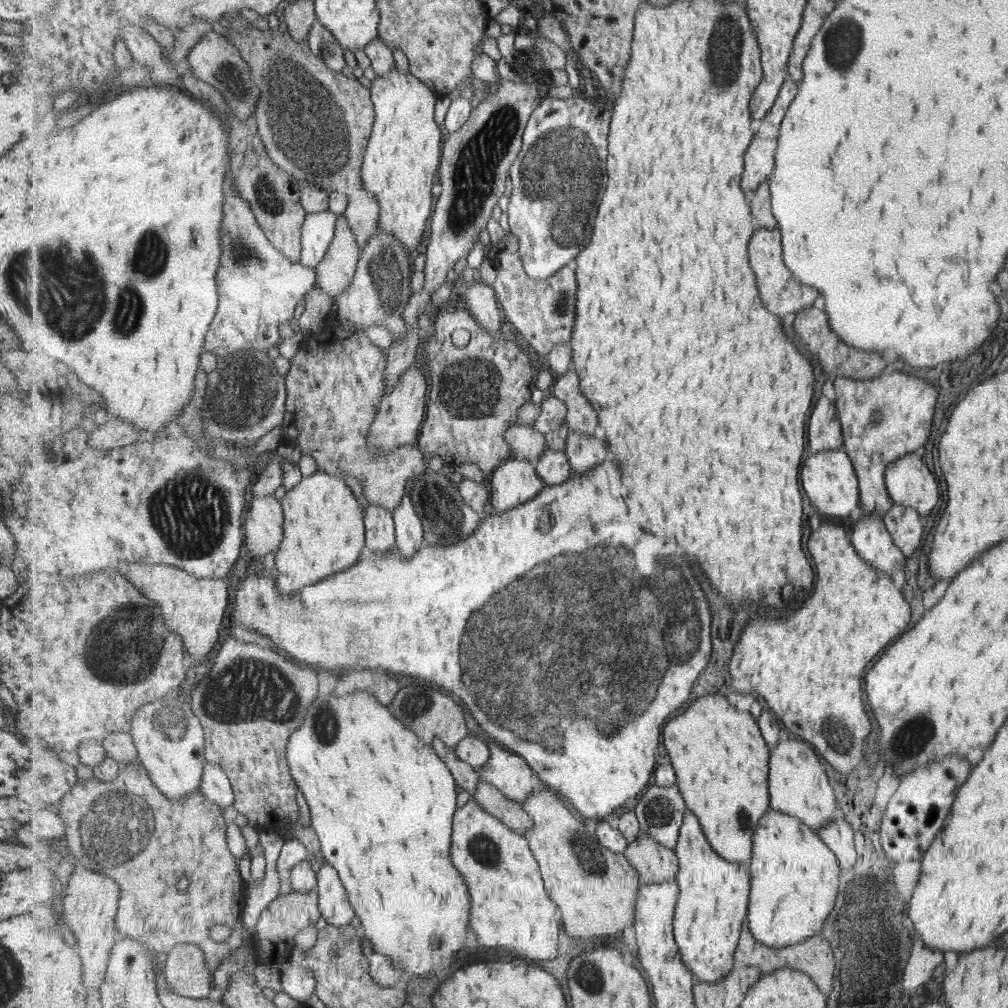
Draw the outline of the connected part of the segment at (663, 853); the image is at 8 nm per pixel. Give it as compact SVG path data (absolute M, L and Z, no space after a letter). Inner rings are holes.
M649 832L640 835L628 844L624 854L641 876L641 885L664 883L675 879L680 871L676 850L657 842Z

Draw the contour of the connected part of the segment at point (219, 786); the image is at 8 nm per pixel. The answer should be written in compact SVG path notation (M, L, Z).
M205 762L204 779L200 790L221 808L229 808L235 802L235 793L227 772L213 762Z

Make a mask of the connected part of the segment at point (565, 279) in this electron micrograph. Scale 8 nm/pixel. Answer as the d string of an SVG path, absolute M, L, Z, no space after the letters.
M518 251L514 254L499 254L494 262L498 270L497 280L492 284L496 297L509 322L528 344L540 356L547 357L555 346L569 343L575 326L575 309L580 290L576 260L547 280L533 279L529 276Z

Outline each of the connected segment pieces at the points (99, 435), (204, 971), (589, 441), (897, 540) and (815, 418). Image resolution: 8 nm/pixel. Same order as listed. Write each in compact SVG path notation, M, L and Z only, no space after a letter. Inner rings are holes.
M111 417L104 425L98 426L91 434L88 444L93 448L109 450L130 446L143 440L139 430L129 423Z
M197 945L172 947L167 954L164 974L172 990L195 999L205 999L214 988L212 972L207 968L205 954ZM189 982L189 988L187 988Z
M571 432L568 434L566 454L574 474L585 474L603 463L609 456L606 439L597 439L593 434Z
M893 504L893 508L884 512L883 520L893 543L905 556L921 548L921 540L925 540L925 516L916 509Z
M822 396L817 401L809 420L809 440L812 454L844 447L844 430L835 399Z

